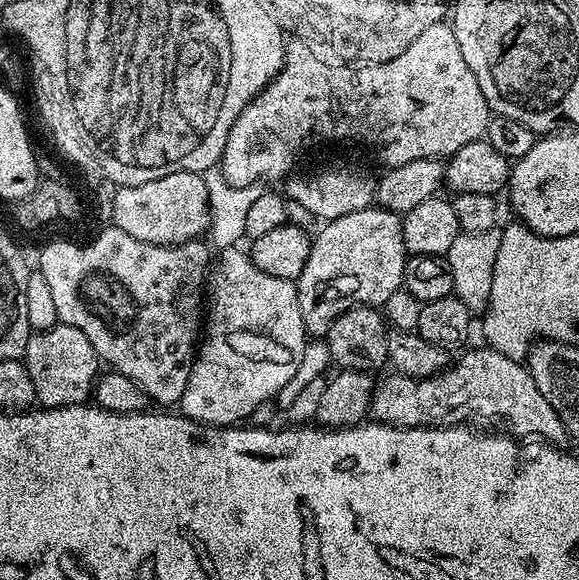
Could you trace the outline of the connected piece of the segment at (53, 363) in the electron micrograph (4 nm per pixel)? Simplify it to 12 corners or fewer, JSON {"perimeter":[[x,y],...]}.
{"perimeter":[[75,326],[33,332],[23,357],[43,408],[84,404],[99,375]]}

